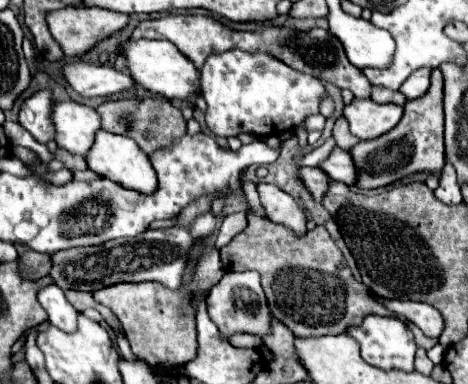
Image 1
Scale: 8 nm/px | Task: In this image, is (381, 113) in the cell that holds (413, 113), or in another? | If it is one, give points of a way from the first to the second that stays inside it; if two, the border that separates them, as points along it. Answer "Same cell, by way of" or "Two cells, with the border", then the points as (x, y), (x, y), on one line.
Two cells, with the border (359, 141), (374, 140), (374, 138), (378, 138), (378, 136), (393, 130), (402, 119), (403, 106)

